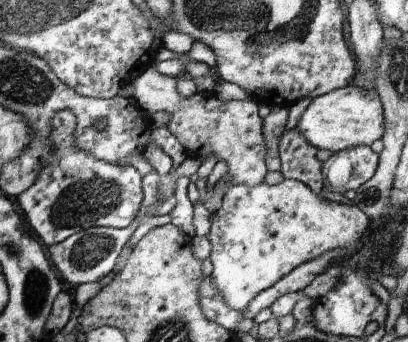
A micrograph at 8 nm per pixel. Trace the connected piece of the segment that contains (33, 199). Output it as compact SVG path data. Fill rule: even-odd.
M59 111L59 114L56 115L55 119L51 123L53 133L50 135L50 140L55 144L55 147L52 149L53 154L51 155L51 162L48 163L47 169L43 170L39 177L36 178L35 185L29 187L17 198L17 202L20 203L21 210L24 211L24 215L28 218L28 223L32 223L32 229L36 231L36 233L40 235L40 239L43 239L44 243L48 243L49 246L54 246L57 243L63 242L67 237L70 237L71 235L74 235L74 233L82 230L89 231L90 229L95 229L99 226L125 228L126 226L130 226L132 223L137 223L136 216L143 205L144 191L140 172L138 172L138 170L136 170L133 166L121 166L108 163L107 161L100 161L99 159L96 159L95 156L90 155L87 151L82 151L82 149L75 144L76 121L76 115L74 115L72 111Z

